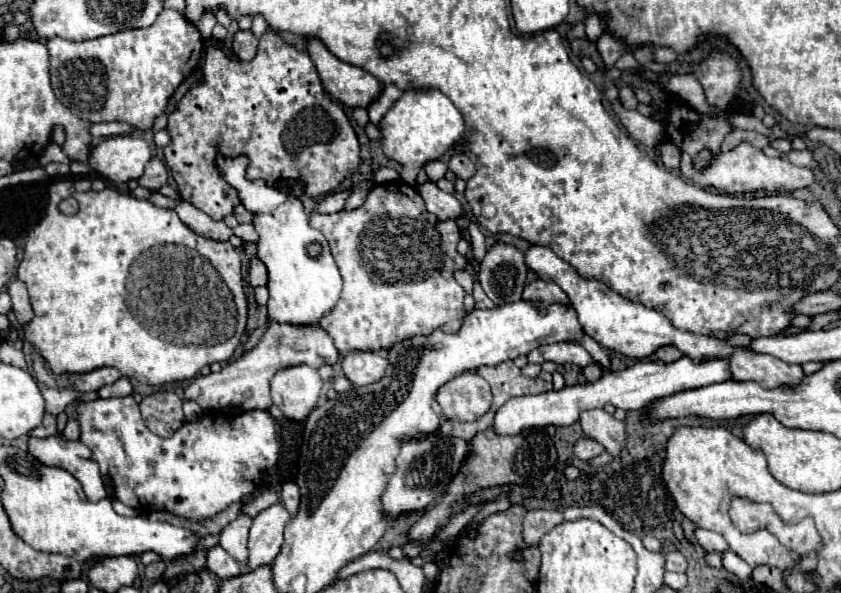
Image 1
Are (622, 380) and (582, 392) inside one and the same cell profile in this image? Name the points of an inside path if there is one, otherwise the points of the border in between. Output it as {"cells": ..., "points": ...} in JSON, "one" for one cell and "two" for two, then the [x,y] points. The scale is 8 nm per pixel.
{"cells":"one","points":[[606,395]]}

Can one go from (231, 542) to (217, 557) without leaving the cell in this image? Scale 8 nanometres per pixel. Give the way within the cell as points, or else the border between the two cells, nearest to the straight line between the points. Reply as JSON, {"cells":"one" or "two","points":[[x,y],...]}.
{"cells":"two","points":[[219,544],[229,555],[235,557],[244,566]]}

